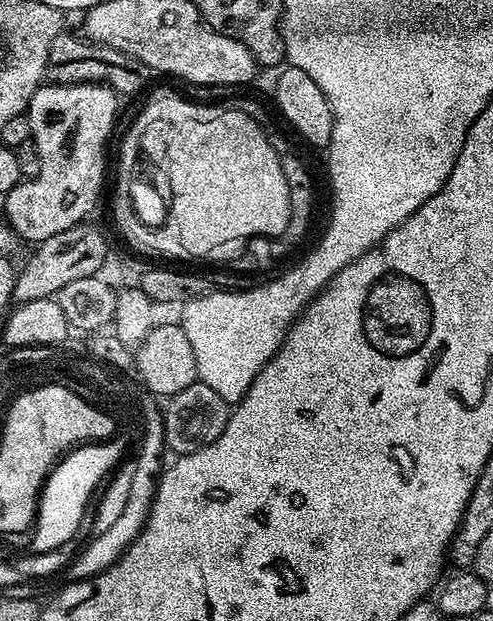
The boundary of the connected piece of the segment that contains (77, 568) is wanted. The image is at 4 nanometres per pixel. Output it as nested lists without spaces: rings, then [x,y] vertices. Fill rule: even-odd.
[[[150,410],[150,430],[154,430],[154,434],[150,434],[150,442],[141,439],[141,451],[136,456],[136,472],[133,473],[132,489],[129,491],[128,504],[125,505],[124,512],[121,513],[121,517],[117,518],[116,524],[108,529],[108,532],[94,534],[86,542],[91,541],[83,548],[82,555],[74,563],[71,564],[70,562],[65,567],[65,577],[67,579],[93,578],[101,570],[107,570],[117,558],[122,557],[122,554],[134,543],[134,538],[145,526],[146,518],[150,515],[150,505],[154,503],[154,494],[158,490],[158,479],[164,469],[164,454],[158,450],[158,424],[162,421],[162,418],[154,418],[154,411]]]

